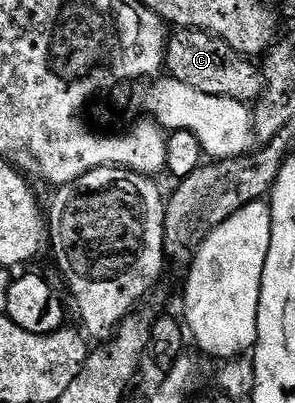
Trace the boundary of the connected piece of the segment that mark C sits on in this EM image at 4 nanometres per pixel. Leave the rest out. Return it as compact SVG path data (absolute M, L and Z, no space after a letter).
M183 28L174 33L174 36L172 33L168 37L165 46L165 68L172 79L183 82L183 86L191 86L191 90L199 90L203 94L219 98L231 98L242 102L256 102L260 98L265 80L262 69L250 57L241 55L218 36L213 36L210 32L201 32L198 28Z

